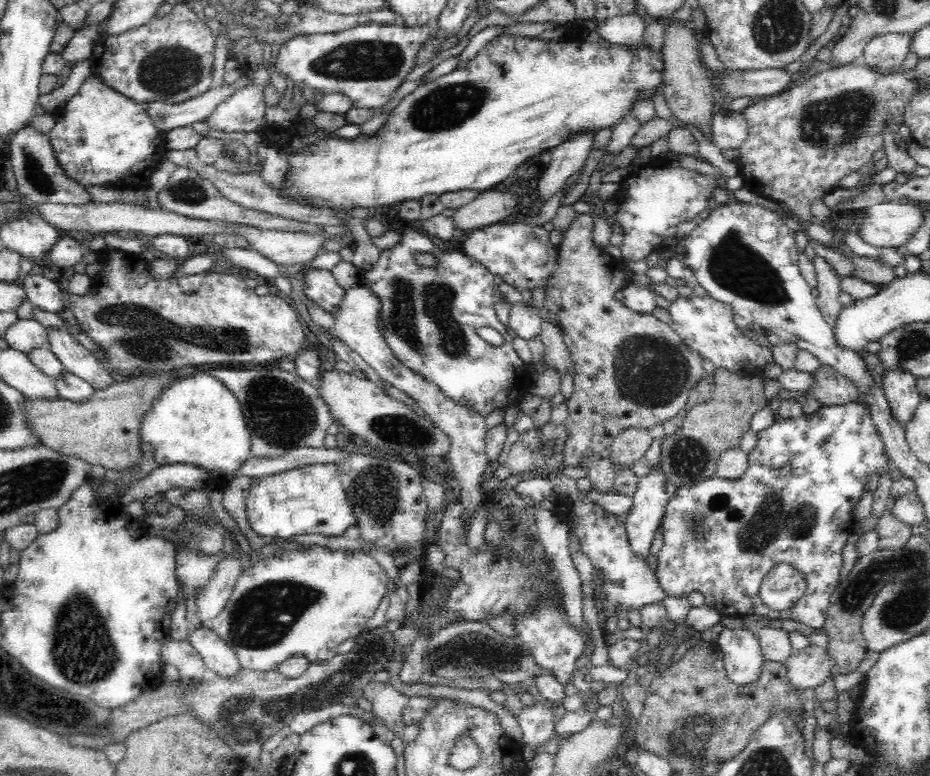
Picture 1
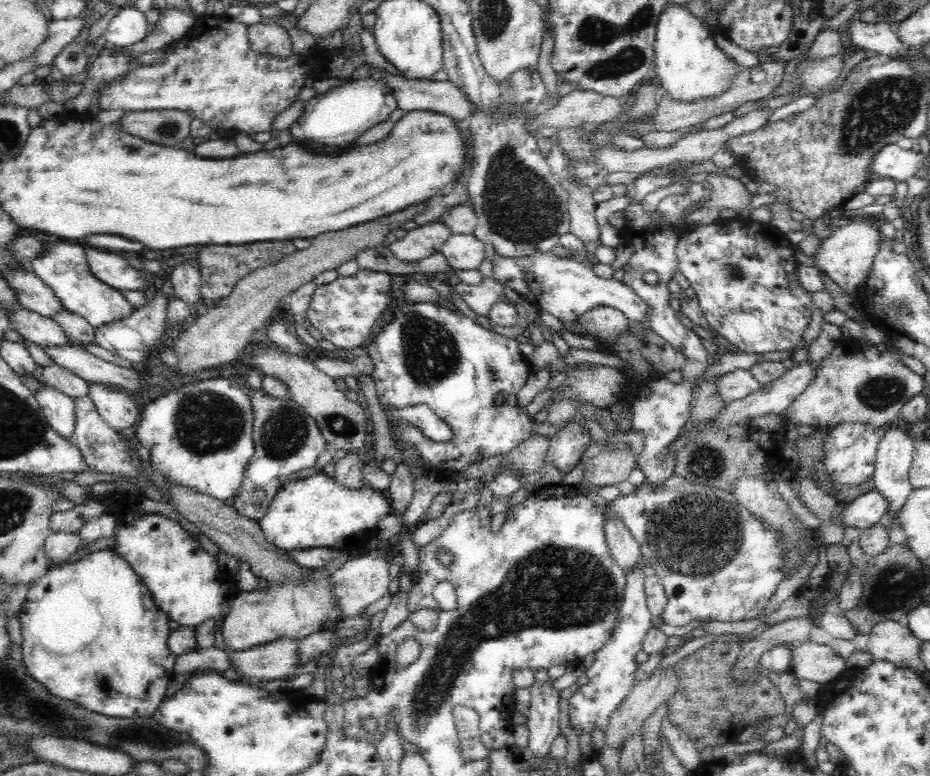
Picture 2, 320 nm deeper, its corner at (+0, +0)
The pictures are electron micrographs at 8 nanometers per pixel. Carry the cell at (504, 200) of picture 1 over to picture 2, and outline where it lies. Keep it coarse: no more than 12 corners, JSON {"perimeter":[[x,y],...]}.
{"perimeter":[[436,222],[386,243],[398,260],[414,262],[440,251],[450,235]]}

